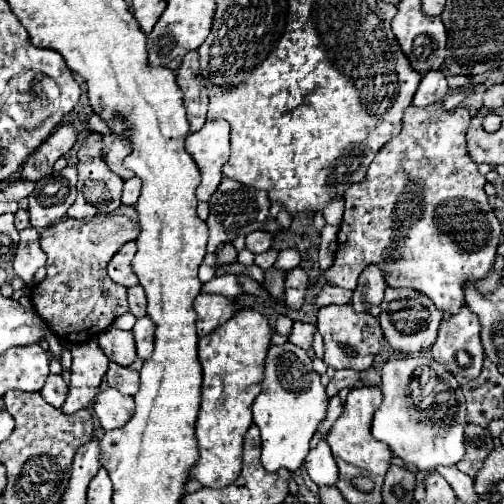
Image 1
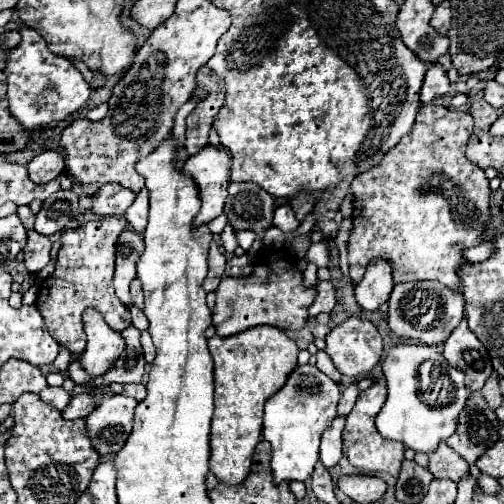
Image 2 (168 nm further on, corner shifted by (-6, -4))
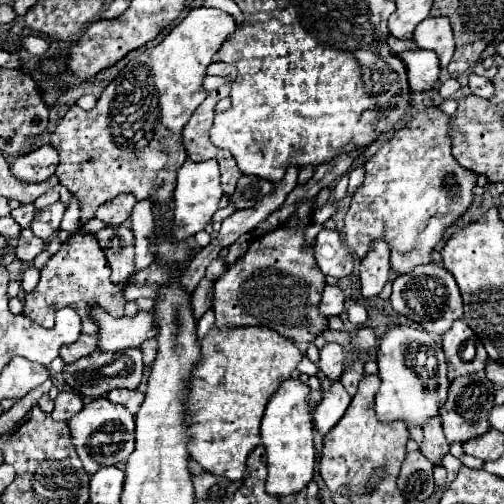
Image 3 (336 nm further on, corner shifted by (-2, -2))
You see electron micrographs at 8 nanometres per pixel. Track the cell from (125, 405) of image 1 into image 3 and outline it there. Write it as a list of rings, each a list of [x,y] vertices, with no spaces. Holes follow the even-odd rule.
[[[98,397],[84,405],[80,415],[70,419],[70,433],[84,469],[92,475],[100,467],[118,465],[128,459],[134,447],[134,415],[120,403],[112,403],[108,397]]]

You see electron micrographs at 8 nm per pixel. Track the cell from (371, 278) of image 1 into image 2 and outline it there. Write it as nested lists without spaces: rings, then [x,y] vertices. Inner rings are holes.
[[[372,259],[362,281],[356,285],[356,299],[366,311],[376,311],[392,293],[392,269],[384,259]]]

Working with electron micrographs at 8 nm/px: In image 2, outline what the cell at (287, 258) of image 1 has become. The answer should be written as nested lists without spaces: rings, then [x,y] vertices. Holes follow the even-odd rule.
[[[324,237],[320,243],[312,243],[312,247],[308,249],[306,259],[316,263],[318,267],[328,267],[328,261],[330,261],[330,241],[332,239]]]

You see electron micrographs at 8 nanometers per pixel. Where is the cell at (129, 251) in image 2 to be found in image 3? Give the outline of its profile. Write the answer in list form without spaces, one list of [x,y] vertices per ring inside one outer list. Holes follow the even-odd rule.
[[[128,225],[104,227],[96,233],[100,247],[112,267],[110,281],[122,285],[134,271],[134,235]]]

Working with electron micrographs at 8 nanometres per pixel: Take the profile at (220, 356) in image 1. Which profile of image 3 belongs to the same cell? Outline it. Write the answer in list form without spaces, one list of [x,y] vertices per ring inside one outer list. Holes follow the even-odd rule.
[[[212,327],[200,347],[204,361],[194,371],[188,399],[192,425],[188,453],[208,473],[240,481],[248,453],[260,445],[260,419],[270,395],[292,375],[304,355],[292,339],[284,339],[268,327],[238,327],[232,331]]]

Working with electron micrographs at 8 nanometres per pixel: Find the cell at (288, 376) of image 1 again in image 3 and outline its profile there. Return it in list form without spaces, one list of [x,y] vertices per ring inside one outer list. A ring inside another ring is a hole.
[[[288,379],[284,381],[278,391],[270,397],[260,437],[262,445],[266,447],[266,465],[268,465],[268,477],[266,477],[266,491],[270,495],[290,495],[298,493],[302,487],[306,487],[312,481],[314,475],[314,429],[312,429],[312,413],[314,407],[310,407],[310,393],[312,389],[300,381],[300,379]]]

